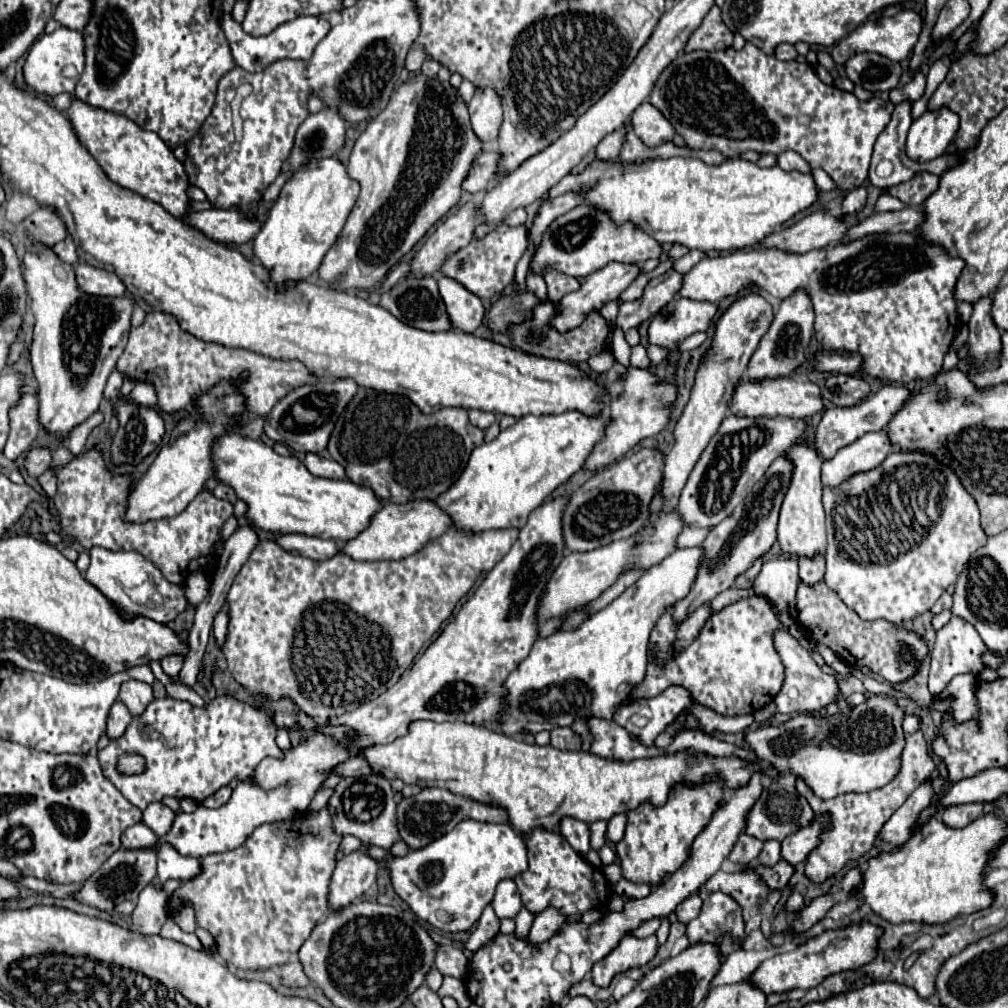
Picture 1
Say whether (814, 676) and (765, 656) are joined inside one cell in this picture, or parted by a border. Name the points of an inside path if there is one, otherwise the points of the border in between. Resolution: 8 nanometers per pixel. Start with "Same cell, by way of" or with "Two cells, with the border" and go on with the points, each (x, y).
Two cells, with the border (773, 703), (775, 696), (783, 687), (785, 675), (783, 663), (773, 646), (772, 635), (774, 631), (783, 628)

